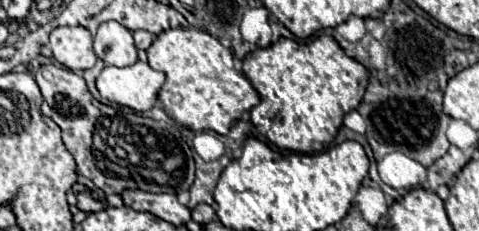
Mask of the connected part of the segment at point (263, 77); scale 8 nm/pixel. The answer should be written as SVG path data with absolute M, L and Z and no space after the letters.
M328 35L304 43L282 37L270 47L248 53L242 69L260 93L260 103L250 111L254 127L278 149L300 153L318 153L332 145L344 115L358 109L368 87L366 67L350 59Z

